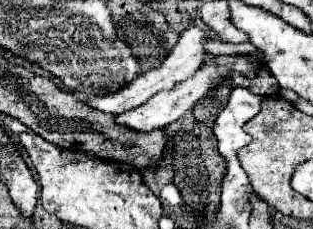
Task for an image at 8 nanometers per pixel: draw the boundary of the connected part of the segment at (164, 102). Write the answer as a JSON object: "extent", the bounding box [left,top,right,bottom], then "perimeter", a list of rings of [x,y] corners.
{"extent":[114,55,264,133],"perimeter":[[[228,55],[228,57],[214,57],[210,63],[204,63],[204,65],[196,71],[194,77],[176,83],[176,87],[170,89],[170,91],[160,91],[160,93],[156,93],[154,97],[150,97],[144,105],[140,105],[140,107],[136,107],[136,109],[130,109],[130,111],[126,111],[126,113],[116,115],[116,117],[114,117],[114,123],[116,123],[116,125],[122,125],[122,127],[128,127],[128,129],[134,129],[134,131],[142,131],[142,133],[148,133],[148,131],[154,131],[154,129],[162,129],[162,127],[166,127],[168,123],[172,123],[172,121],[176,121],[178,117],[182,117],[188,109],[192,109],[192,107],[196,105],[196,101],[200,101],[202,97],[206,97],[208,91],[210,91],[214,85],[218,85],[218,83],[230,79],[230,71],[238,71],[238,73],[242,73],[242,75],[246,75],[246,77],[254,77],[254,71],[256,71],[258,67],[264,67],[264,65],[262,65],[262,63],[252,65],[248,57],[232,57],[232,55]]]}

